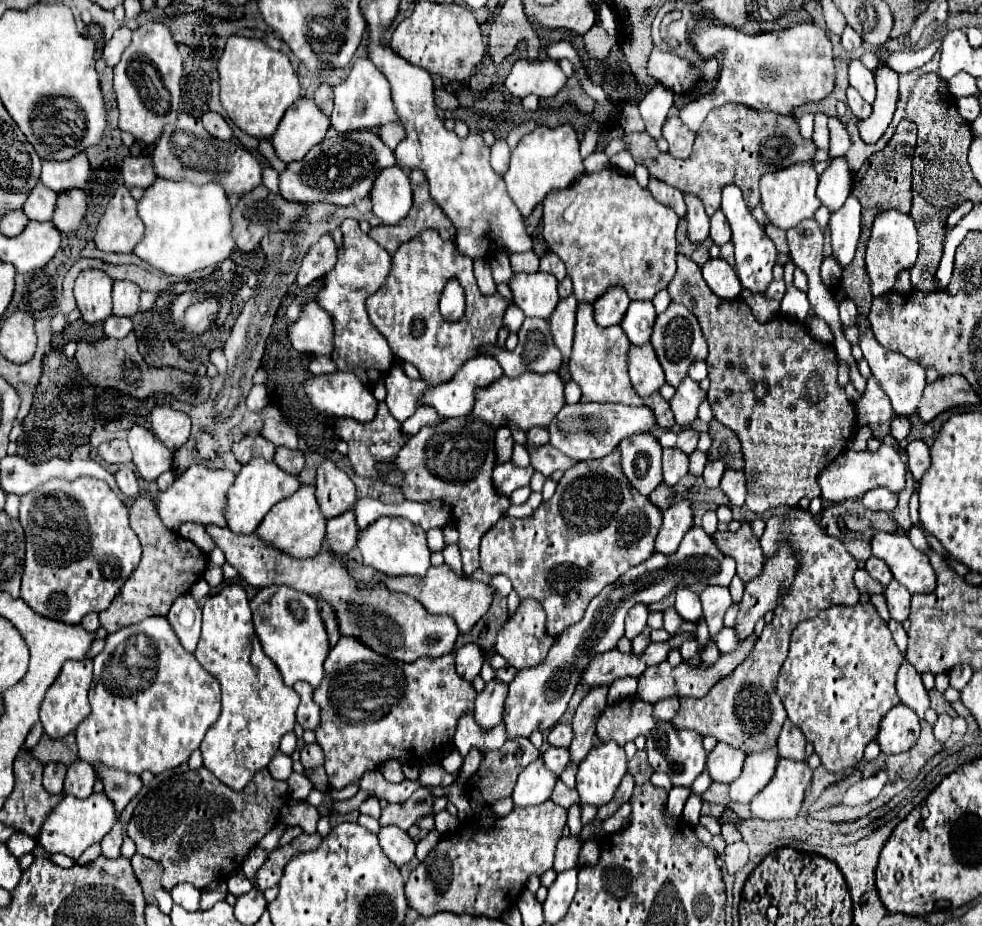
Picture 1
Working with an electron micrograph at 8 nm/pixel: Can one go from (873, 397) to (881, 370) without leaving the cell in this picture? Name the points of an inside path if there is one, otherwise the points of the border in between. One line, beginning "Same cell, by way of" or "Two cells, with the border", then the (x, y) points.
Two cells, with the border (873, 378), (879, 384), (879, 387), (884, 390), (890, 402), (892, 402), (895, 415)

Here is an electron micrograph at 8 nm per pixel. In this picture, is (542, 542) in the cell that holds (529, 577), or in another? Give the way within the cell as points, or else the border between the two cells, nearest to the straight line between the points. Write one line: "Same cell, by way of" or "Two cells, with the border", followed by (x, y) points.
Same cell, by way of (531, 560)

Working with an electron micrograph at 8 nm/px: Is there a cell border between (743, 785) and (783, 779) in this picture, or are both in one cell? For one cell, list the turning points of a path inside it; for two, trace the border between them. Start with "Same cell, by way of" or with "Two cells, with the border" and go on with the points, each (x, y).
Two cells, with the border (750, 804), (752, 798), (758, 792), (761, 792), (774, 777), (779, 757)

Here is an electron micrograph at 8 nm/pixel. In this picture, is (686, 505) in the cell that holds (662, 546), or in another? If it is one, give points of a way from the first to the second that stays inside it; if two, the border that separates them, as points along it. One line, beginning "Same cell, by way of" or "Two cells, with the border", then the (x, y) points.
Same cell, by way of (679, 529)

